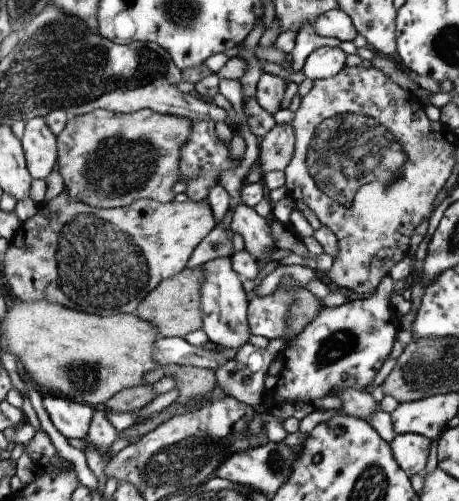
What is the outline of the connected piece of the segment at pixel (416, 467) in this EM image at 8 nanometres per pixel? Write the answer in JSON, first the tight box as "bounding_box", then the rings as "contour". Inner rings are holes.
{"bounding_box":[389,433,432,478],"contour":[[[406,433],[396,435],[389,444],[400,468],[412,478],[416,474],[425,473],[431,443],[432,440],[427,436]]]}

